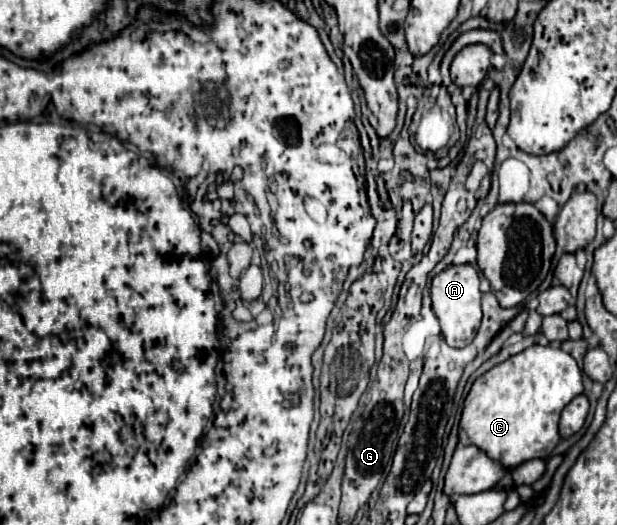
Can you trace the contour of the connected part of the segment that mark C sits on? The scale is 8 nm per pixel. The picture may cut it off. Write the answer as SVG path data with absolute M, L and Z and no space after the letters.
M532 345L522 353L512 355L510 359L498 363L496 367L492 367L472 383L472 389L464 399L464 409L460 417L460 443L476 445L480 451L484 451L492 461L500 463L504 469L514 469L520 463L536 457L550 457L554 447L562 441L558 429L560 413L582 391L584 391L582 371L572 355L568 355L560 347Z

